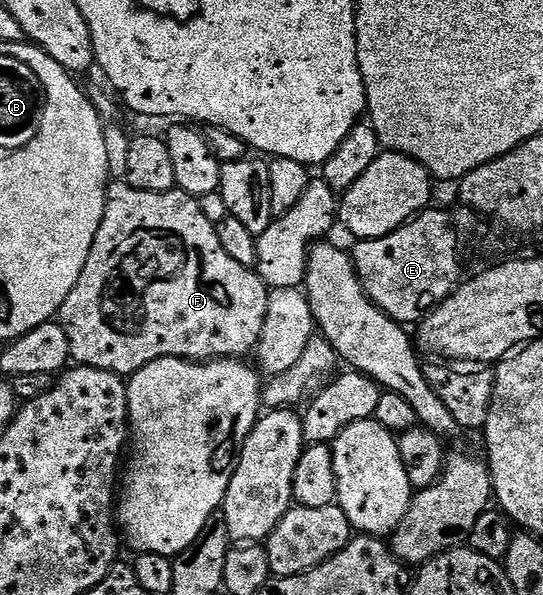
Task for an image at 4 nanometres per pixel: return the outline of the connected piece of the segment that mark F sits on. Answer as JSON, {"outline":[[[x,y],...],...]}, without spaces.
{"outline":[[[125,180],[112,181],[107,188],[107,203],[101,220],[101,228],[97,228],[93,248],[89,248],[89,260],[85,260],[85,268],[81,268],[81,276],[77,284],[73,284],[73,292],[65,296],[65,304],[59,309],[57,315],[57,320],[65,328],[65,336],[69,336],[72,359],[81,366],[101,368],[105,372],[130,376],[136,374],[141,368],[145,368],[145,364],[153,364],[153,360],[162,358],[242,359],[250,350],[252,353],[259,344],[261,324],[265,324],[269,287],[252,267],[237,264],[237,260],[232,260],[225,253],[225,248],[221,248],[221,240],[217,240],[215,228],[216,223],[211,222],[209,216],[205,216],[205,212],[201,212],[201,204],[193,194],[187,194],[178,188],[169,192],[141,192]]]}

